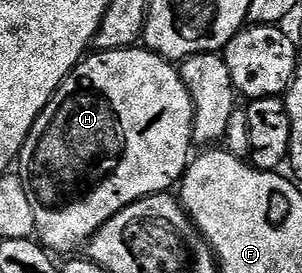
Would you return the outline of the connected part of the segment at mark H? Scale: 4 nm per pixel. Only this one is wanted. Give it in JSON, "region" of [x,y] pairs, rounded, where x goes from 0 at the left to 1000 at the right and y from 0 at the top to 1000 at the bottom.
{"region":[[[474,165],[391,179],[387,187],[318,187],[268,216],[265,234],[238,256],[238,271],[212,286],[212,304],[185,330],[179,355],[152,385],[152,399],[113,443],[113,458],[79,520],[79,542],[66,553],[60,637],[86,678],[86,722],[99,722],[99,751],[113,766],[116,872],[172,927],[189,927],[185,919],[262,923],[252,916],[262,905],[268,916],[291,879],[311,868],[311,853],[328,832],[351,824],[351,810],[364,810],[364,795],[377,795],[404,766],[417,766],[430,747],[454,744],[457,733],[500,714],[566,703],[599,667],[609,630],[623,619],[629,571],[642,553],[639,443],[642,385],[636,359],[579,227],[513,201],[507,187],[493,187]]]}

